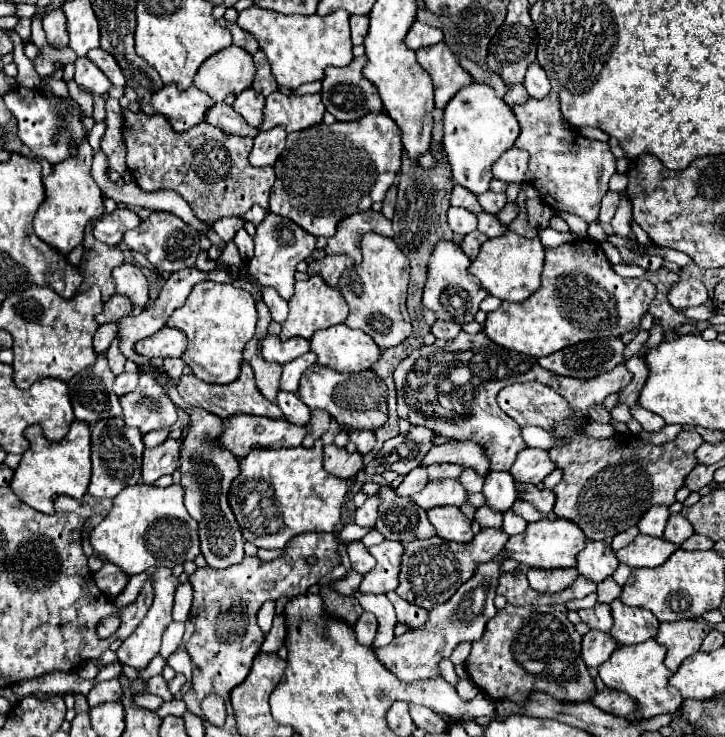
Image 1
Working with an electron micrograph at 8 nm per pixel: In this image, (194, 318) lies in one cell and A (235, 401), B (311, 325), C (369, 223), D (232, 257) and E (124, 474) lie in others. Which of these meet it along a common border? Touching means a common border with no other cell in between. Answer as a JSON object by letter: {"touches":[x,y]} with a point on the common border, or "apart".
{"A":{"touches":[218,383]},"B":"apart","C":"apart","D":"apart","E":"apart"}

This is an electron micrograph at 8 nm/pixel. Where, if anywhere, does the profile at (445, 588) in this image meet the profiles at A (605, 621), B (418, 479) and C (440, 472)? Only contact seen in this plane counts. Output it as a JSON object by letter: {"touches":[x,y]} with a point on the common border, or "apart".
{"A":"apart","B":"apart","C":"apart"}

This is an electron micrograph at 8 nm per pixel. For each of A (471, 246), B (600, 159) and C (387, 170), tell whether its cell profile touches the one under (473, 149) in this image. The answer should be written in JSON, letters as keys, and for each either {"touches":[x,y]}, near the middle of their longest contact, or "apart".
{"A":"apart","B":{"touches":[517,123]},"C":"apart"}

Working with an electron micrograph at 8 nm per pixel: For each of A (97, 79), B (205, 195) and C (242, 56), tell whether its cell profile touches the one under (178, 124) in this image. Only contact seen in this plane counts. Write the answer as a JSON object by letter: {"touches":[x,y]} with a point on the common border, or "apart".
{"A":"apart","B":{"touches":[171,125]},"C":{"touches":[204,92]}}

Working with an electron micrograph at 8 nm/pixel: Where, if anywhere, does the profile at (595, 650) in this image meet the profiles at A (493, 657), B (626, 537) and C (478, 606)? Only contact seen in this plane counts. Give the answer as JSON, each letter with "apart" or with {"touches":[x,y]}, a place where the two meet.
{"A":{"touches":[580,653]},"B":"apart","C":"apart"}

